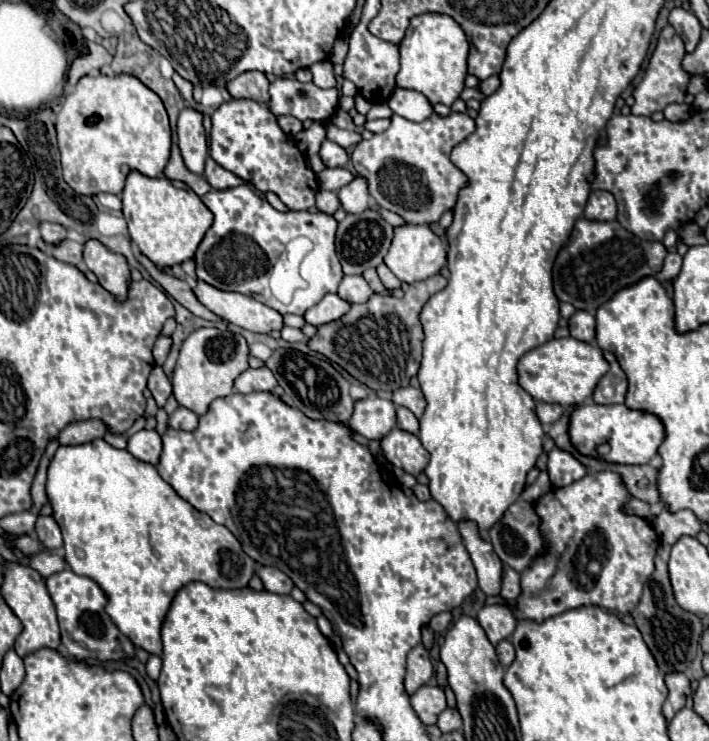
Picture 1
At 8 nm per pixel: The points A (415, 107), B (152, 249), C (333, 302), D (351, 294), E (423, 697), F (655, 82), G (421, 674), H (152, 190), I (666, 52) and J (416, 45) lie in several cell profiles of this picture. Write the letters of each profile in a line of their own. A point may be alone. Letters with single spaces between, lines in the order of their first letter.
A
B H
C
D
E
F I
G
J

